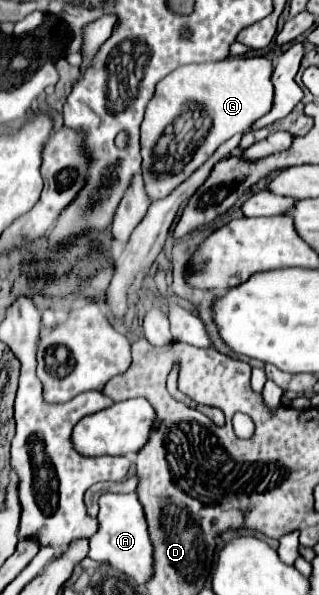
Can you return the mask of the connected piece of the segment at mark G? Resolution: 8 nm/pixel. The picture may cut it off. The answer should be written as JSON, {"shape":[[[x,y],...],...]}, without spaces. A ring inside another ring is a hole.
{"shape":[[[229,57],[223,61],[209,63],[193,63],[183,65],[177,71],[171,71],[159,85],[153,99],[147,105],[145,119],[141,123],[141,155],[143,155],[143,181],[145,193],[151,201],[159,201],[167,197],[177,185],[181,185],[193,171],[197,171],[215,149],[231,139],[235,133],[243,133],[251,127],[253,121],[269,113],[273,105],[273,83],[271,83],[273,61],[265,57]],[[185,103],[197,103],[209,117],[213,117],[213,125],[205,135],[205,141],[195,149],[195,159],[191,159],[181,173],[177,175],[153,175],[153,147],[167,125],[171,125],[185,109]]]}

